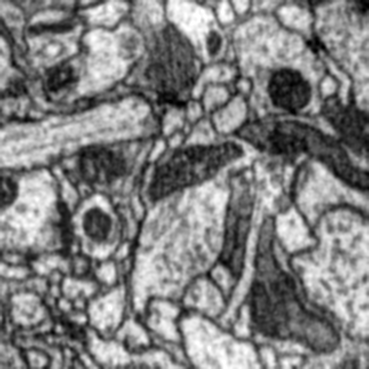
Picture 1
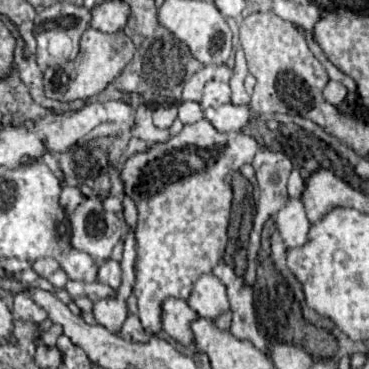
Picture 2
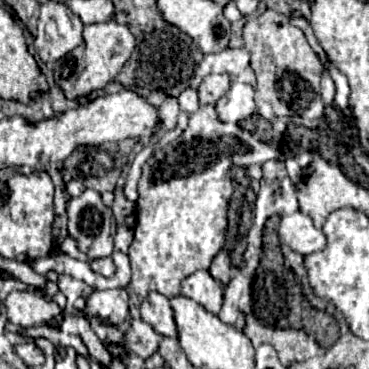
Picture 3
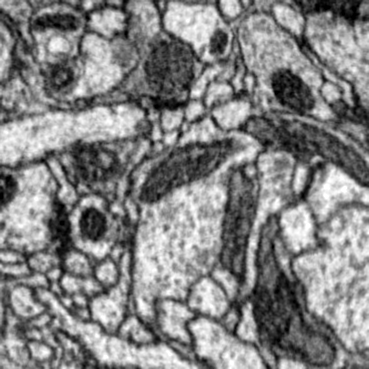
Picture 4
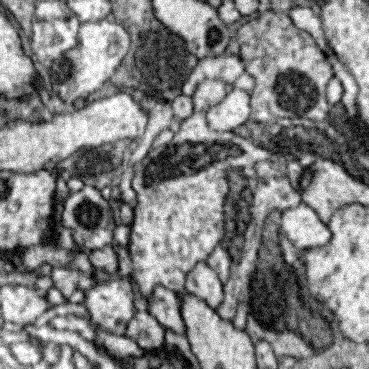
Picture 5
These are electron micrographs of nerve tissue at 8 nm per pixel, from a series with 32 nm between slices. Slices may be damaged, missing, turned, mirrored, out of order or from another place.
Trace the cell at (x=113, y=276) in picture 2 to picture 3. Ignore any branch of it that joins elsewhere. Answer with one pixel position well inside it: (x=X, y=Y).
(x=105, y=267)

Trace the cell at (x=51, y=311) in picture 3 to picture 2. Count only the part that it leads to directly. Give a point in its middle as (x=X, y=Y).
(x=26, y=309)

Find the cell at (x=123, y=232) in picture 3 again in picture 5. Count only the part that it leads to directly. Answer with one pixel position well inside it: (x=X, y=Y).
(x=123, y=233)

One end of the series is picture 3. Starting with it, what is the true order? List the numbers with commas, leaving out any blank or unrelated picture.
3, 5, 1, 4, 2

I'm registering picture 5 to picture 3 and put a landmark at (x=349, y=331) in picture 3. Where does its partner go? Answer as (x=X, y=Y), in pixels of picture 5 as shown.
(x=343, y=332)

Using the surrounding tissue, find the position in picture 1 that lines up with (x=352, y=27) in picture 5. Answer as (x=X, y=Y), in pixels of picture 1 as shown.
(x=343, y=24)

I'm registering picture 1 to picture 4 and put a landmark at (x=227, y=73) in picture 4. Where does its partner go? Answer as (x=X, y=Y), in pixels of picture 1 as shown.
(x=223, y=78)

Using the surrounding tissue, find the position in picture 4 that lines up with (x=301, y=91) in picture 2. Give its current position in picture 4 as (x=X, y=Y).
(x=299, y=91)

